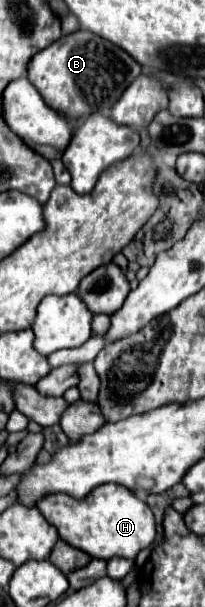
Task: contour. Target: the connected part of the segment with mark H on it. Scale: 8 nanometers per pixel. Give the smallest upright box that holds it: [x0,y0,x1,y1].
[36,485,156,559]

